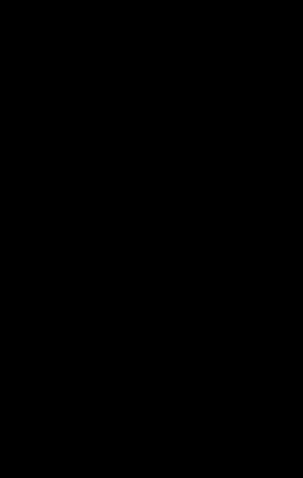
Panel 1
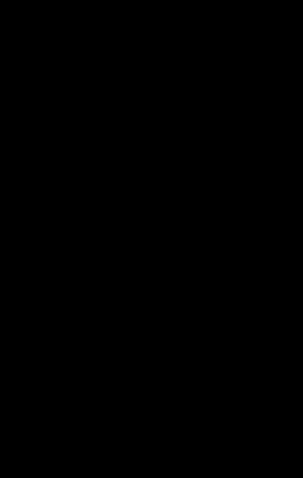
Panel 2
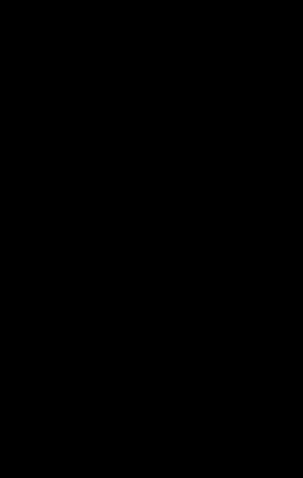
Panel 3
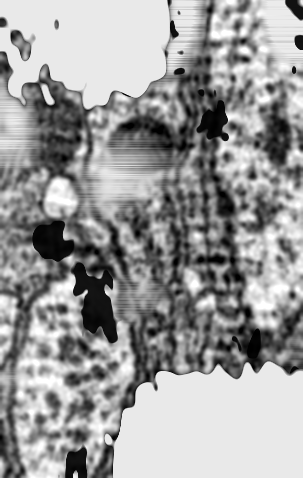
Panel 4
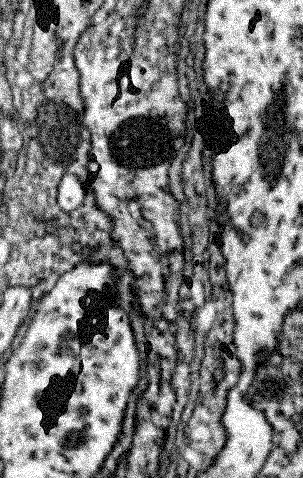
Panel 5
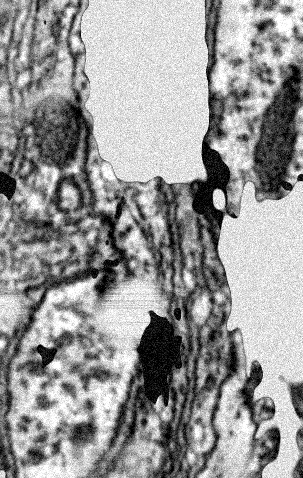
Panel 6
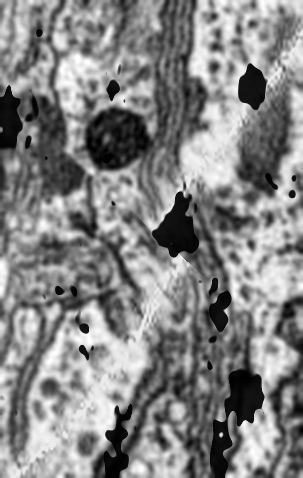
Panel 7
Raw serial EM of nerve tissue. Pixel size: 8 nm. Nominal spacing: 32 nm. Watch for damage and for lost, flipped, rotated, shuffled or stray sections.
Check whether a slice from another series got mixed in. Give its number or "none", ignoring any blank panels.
none

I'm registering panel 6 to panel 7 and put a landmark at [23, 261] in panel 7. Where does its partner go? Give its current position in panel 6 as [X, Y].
[10, 240]

